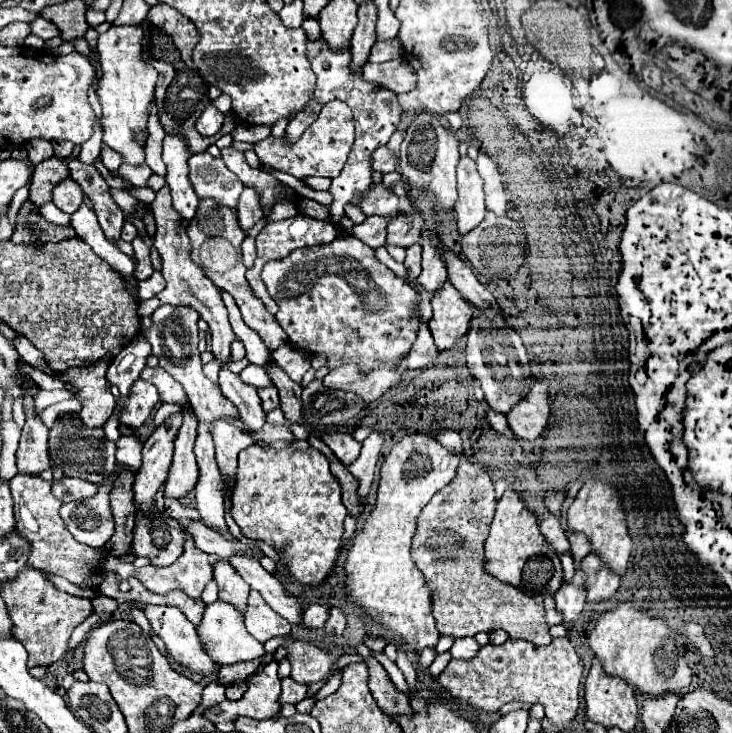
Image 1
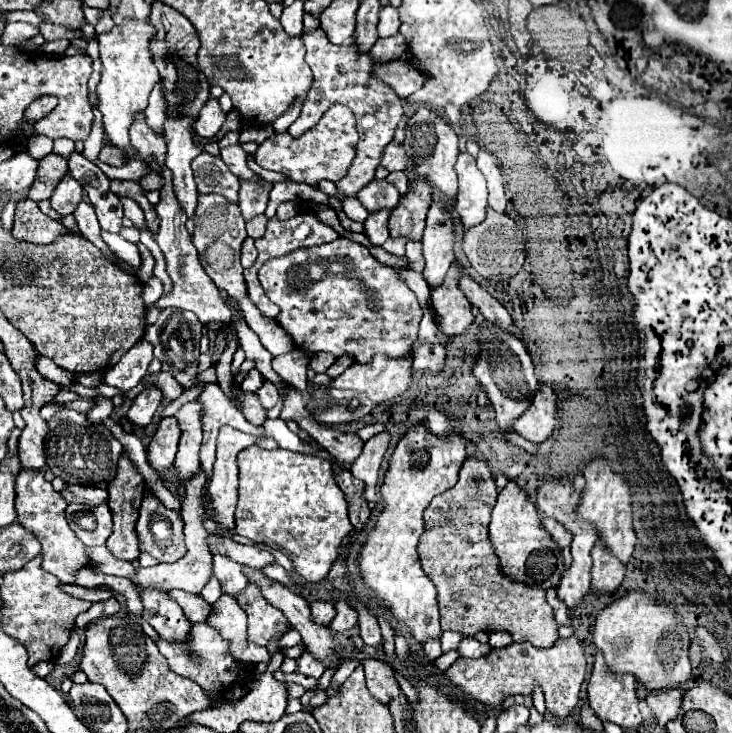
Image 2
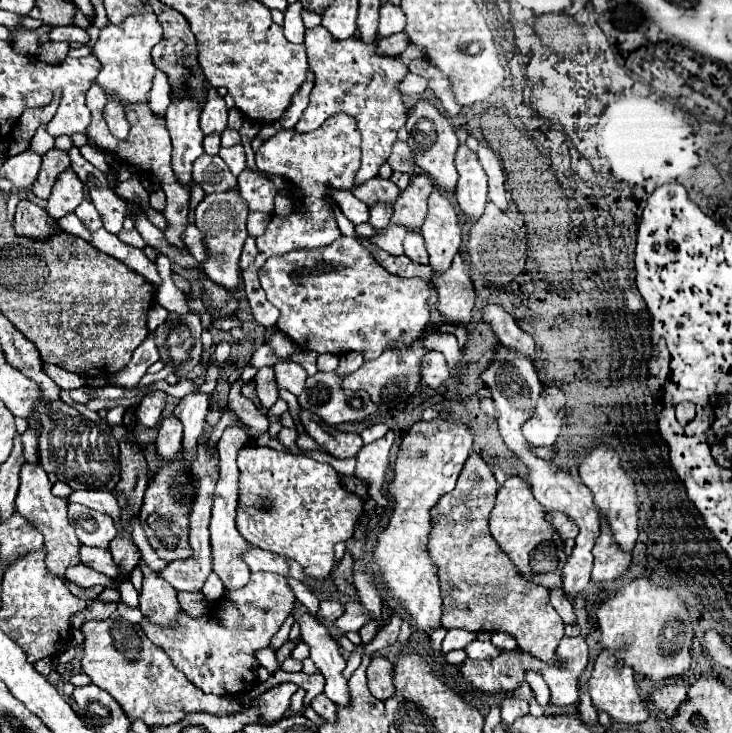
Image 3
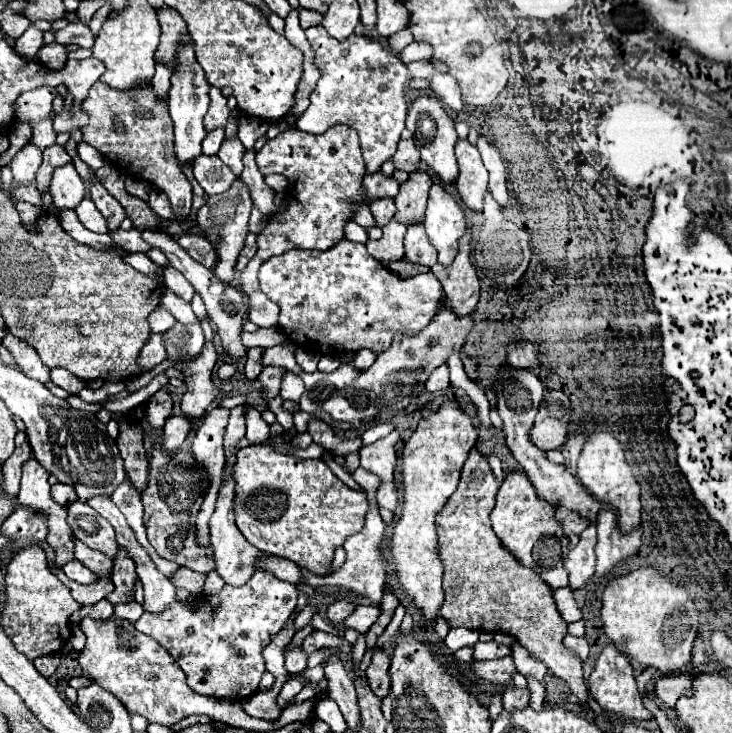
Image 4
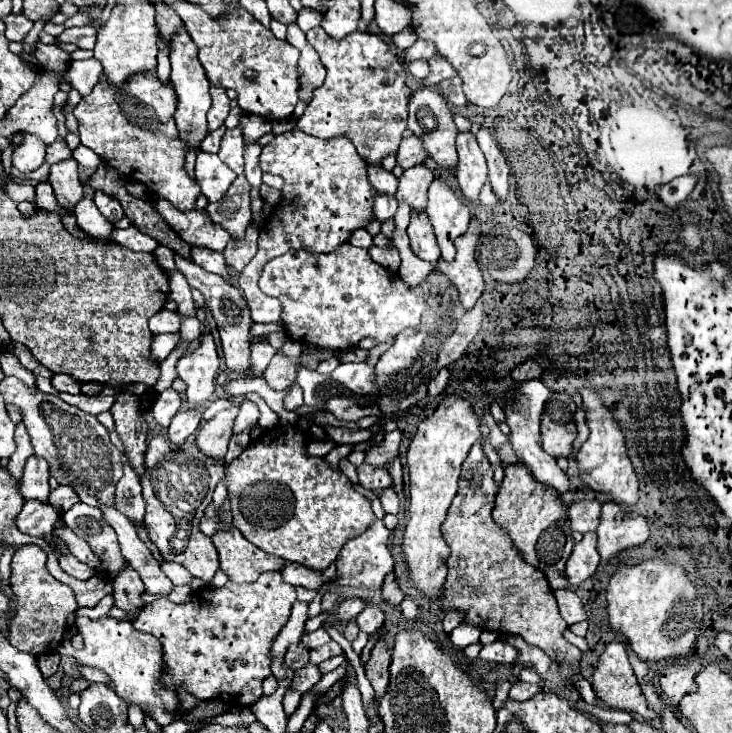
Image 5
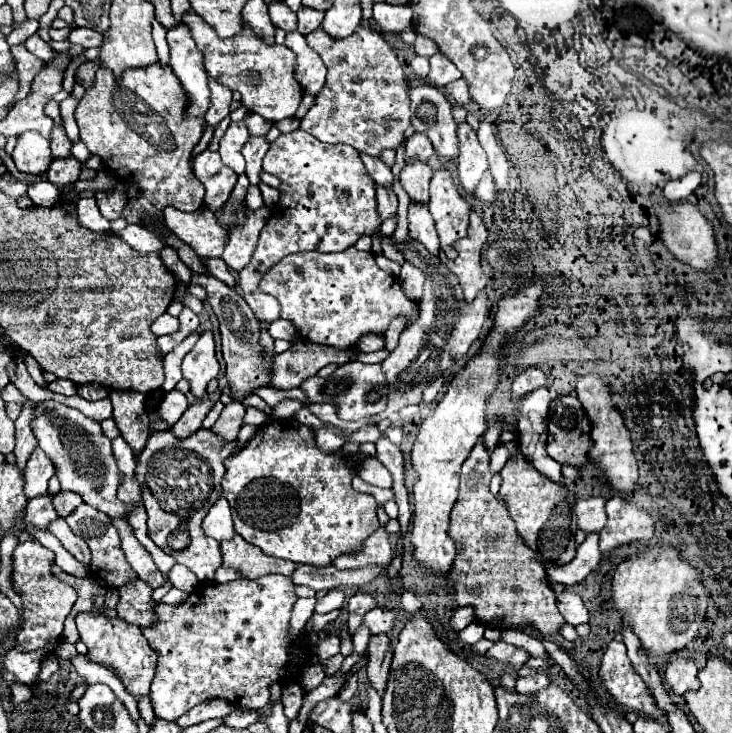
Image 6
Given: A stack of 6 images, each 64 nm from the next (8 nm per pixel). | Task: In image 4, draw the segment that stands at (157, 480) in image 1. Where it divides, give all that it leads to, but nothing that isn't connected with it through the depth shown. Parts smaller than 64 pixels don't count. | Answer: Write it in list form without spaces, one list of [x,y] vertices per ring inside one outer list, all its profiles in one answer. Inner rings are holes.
[[[170,416],[166,426],[162,428],[162,446],[164,450],[172,452],[172,450],[178,450],[184,440],[188,438],[190,434],[190,420],[186,416]]]

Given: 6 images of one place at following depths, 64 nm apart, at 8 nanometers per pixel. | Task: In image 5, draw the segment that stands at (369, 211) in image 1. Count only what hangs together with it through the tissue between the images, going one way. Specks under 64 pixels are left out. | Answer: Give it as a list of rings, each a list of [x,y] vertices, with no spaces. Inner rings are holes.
[[[368,164],[368,178],[370,178],[370,184],[376,192],[384,192],[384,194],[396,194],[396,188],[398,188],[398,180],[392,172],[384,170],[382,166],[374,166],[374,164]]]

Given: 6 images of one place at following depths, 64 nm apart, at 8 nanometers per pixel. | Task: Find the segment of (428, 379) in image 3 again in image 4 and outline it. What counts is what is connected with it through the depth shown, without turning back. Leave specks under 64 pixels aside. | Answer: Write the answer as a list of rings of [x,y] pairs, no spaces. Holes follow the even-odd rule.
[[[448,366],[436,368],[436,370],[432,372],[432,376],[430,376],[430,380],[426,382],[426,390],[432,392],[432,394],[442,392],[442,390],[446,390],[448,386],[450,386],[450,380],[448,380]]]

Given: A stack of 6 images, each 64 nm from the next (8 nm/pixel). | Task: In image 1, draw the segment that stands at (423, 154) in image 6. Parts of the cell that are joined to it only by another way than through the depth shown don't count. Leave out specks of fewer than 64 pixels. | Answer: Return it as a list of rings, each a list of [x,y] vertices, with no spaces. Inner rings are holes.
[[[380,146],[372,156],[372,168],[382,174],[394,172],[398,168],[398,156],[388,146]]]

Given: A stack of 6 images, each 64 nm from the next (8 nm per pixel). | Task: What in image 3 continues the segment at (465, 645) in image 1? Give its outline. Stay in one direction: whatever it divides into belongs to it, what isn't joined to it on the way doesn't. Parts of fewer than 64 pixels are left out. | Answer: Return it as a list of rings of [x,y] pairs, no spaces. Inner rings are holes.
[[[474,640],[466,646],[466,652],[468,652],[468,658],[496,658],[498,654],[502,654],[500,648],[496,648],[492,642],[480,642],[480,640]]]

